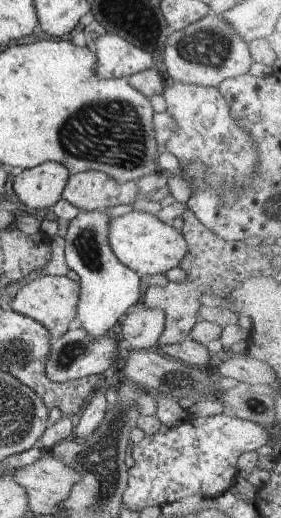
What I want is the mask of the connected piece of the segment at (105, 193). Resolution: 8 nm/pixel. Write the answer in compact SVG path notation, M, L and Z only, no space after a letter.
M87 170L67 178L61 198L80 211L89 211L130 204L138 198L138 192L135 181L116 185L107 174Z

